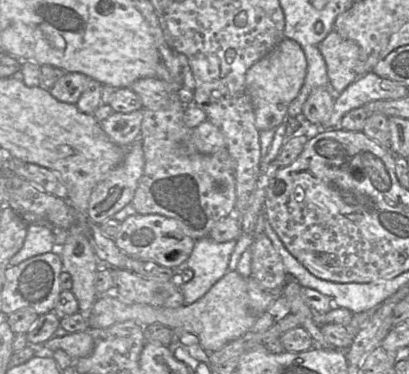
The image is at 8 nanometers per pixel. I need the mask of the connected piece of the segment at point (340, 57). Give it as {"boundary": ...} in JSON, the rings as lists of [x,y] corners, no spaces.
{"boundary":[[[333,29],[318,48],[326,62],[329,87],[332,92],[339,94],[359,77],[355,71],[359,46]]]}

